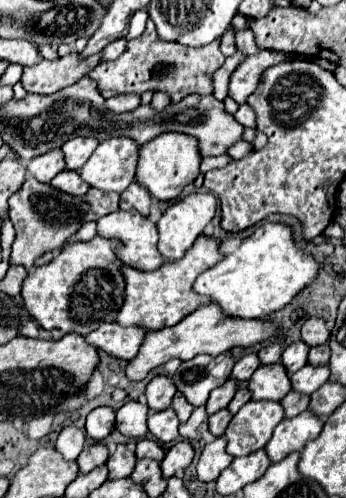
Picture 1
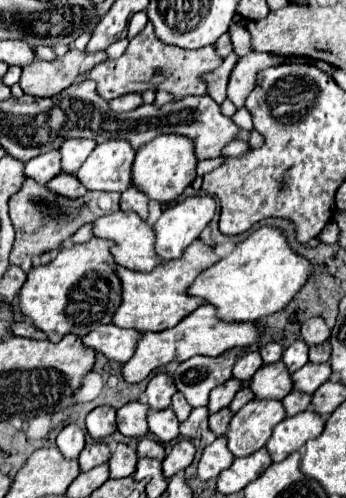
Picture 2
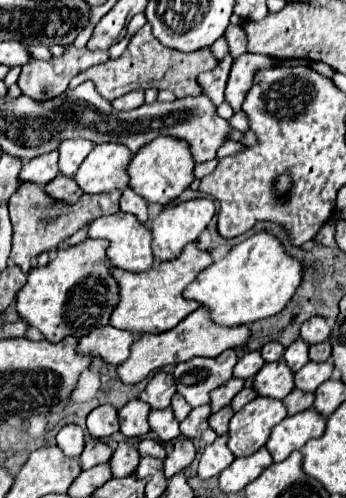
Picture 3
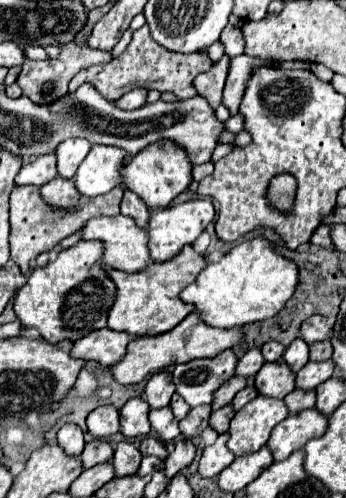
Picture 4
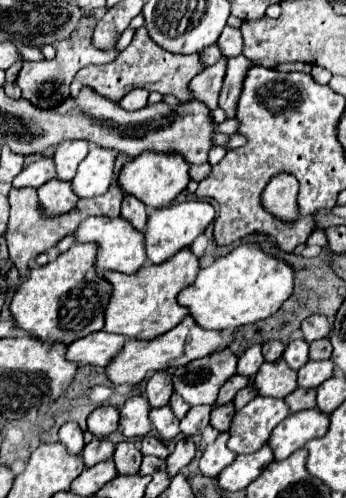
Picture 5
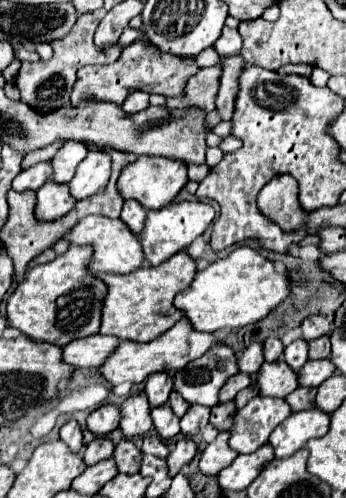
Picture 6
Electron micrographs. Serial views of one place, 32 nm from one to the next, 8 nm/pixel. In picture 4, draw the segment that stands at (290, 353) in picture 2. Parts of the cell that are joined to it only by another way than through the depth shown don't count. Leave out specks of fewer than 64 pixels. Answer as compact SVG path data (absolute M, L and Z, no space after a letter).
M296 338L284 352L284 360L286 364L298 372L306 362L308 362L308 344L302 338Z

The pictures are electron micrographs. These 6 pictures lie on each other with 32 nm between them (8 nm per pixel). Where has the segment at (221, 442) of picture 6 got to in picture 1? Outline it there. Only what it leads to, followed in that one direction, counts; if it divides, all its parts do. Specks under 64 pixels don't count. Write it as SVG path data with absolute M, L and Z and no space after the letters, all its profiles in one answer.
M224 436L216 438L212 444L206 444L200 454L200 460L196 466L198 480L202 480L202 482L216 480L220 476L220 472L224 468L228 468L230 464L232 464L232 456L226 452Z

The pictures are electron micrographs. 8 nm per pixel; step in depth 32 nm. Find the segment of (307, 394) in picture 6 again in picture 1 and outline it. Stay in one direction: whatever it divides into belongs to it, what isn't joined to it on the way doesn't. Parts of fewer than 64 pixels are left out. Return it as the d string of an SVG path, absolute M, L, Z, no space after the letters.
M288 392L284 398L282 398L282 402L280 402L282 406L284 406L284 412L286 412L286 416L288 418L292 418L292 416L298 416L300 412L304 412L304 410L308 410L308 404L310 404L310 396L304 396L304 394L300 394L300 392Z

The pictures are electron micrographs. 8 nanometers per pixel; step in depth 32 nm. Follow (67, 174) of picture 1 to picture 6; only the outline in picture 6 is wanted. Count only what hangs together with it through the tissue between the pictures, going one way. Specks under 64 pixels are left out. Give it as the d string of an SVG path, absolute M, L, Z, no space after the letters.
M48 182L44 184L38 192L36 192L36 210L34 216L38 222L48 222L48 220L56 220L64 214L68 214L68 210L74 208L76 200L70 196L68 186L64 184L54 184Z

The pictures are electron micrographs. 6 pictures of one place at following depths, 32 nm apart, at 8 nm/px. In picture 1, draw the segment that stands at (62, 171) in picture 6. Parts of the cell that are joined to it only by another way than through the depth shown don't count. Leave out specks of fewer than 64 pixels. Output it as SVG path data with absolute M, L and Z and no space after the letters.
M72 138L64 142L62 152L64 152L66 170L80 170L96 146L98 146L96 138Z

